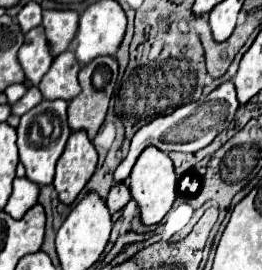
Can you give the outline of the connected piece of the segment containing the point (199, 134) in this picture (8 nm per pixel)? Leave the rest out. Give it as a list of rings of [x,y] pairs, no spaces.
[[[229,81],[229,83],[223,83],[221,87],[217,87],[215,91],[211,91],[207,97],[203,97],[203,101],[187,103],[187,105],[175,109],[171,115],[159,117],[159,119],[151,121],[149,125],[141,127],[131,139],[131,147],[129,147],[127,157],[113,171],[113,183],[123,183],[129,177],[129,173],[131,173],[137,157],[141,155],[141,151],[151,147],[151,145],[163,153],[171,153],[171,151],[195,153],[195,151],[207,147],[223,129],[229,127],[229,123],[233,123],[237,107],[239,107],[239,103],[235,99],[235,85],[233,85],[233,81]]]

